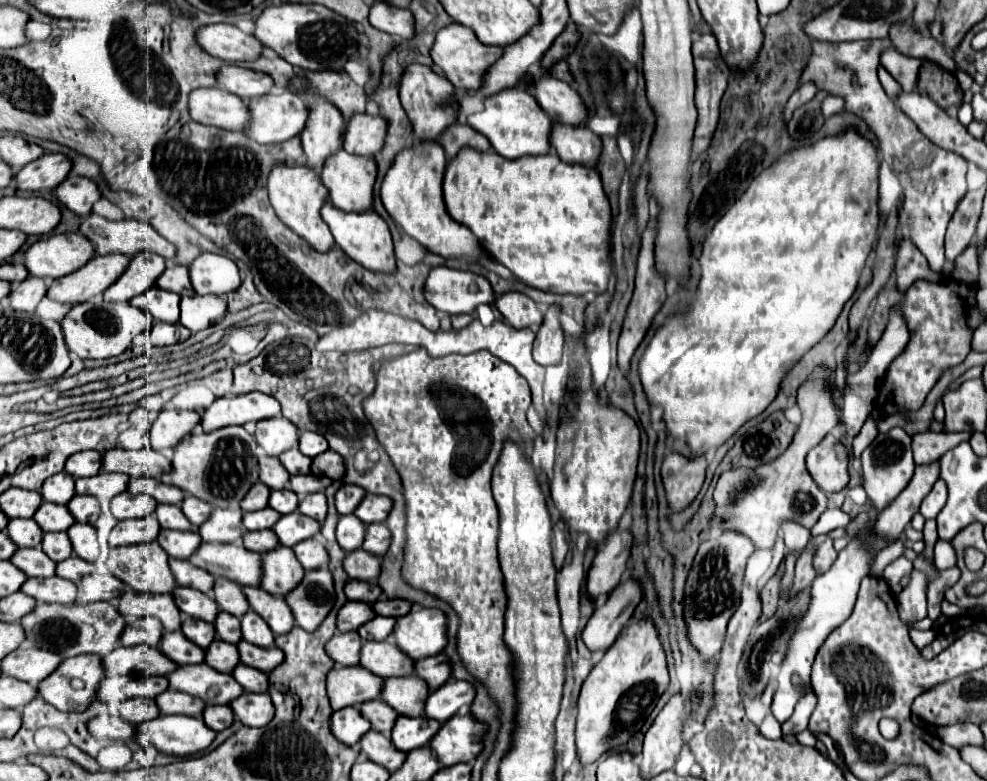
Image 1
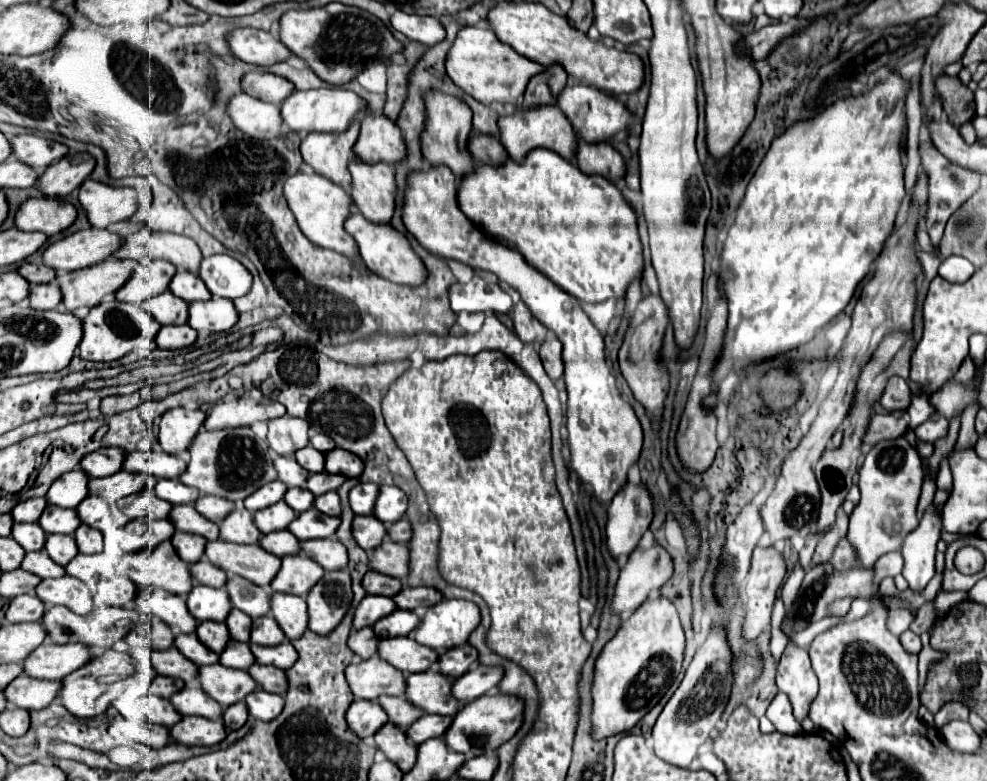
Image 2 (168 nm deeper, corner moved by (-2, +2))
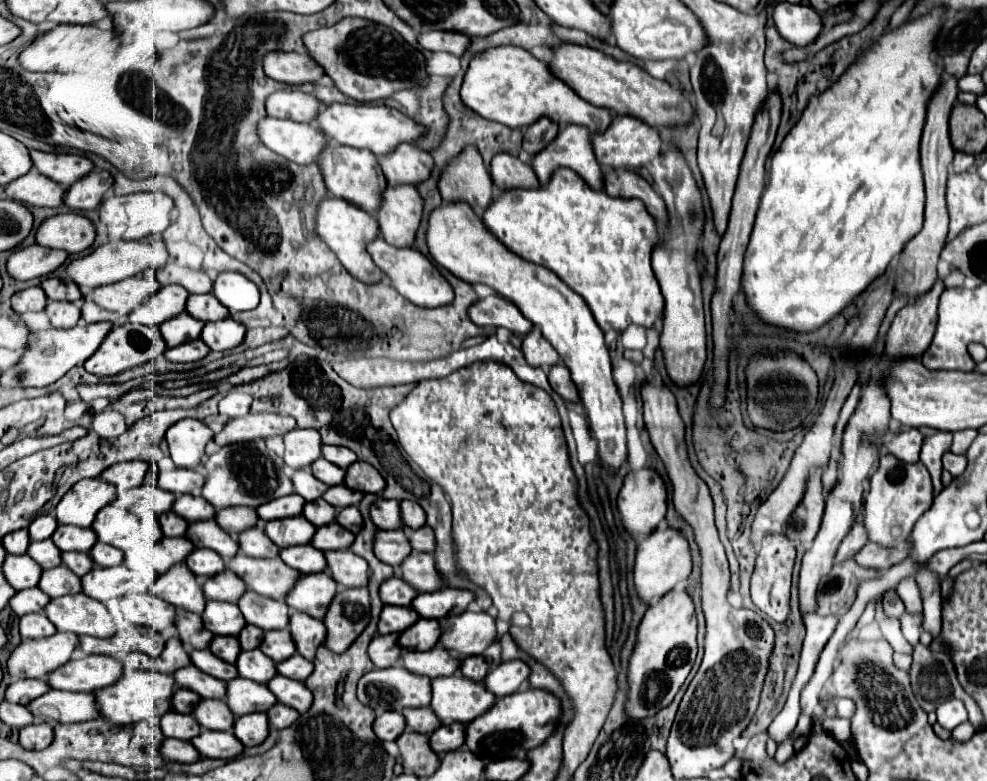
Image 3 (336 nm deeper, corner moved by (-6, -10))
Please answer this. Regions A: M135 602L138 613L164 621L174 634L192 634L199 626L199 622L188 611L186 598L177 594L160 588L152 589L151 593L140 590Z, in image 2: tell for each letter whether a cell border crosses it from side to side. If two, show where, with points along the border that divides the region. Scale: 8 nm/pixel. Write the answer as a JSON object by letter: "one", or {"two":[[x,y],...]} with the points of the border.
{"A":"one"}

